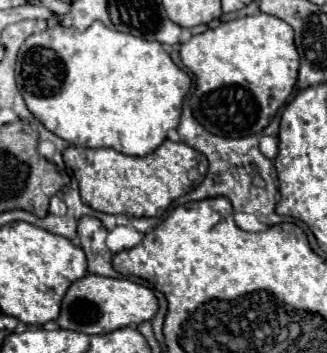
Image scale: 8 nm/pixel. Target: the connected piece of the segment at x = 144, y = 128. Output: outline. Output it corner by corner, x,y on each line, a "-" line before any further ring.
94,21
86,31
56,25
30,35
18,53
16,83
30,113
70,145
110,147
124,155
148,155
166,139
170,129
178,127
182,101
190,91
192,79
174,65
160,43
120,33

